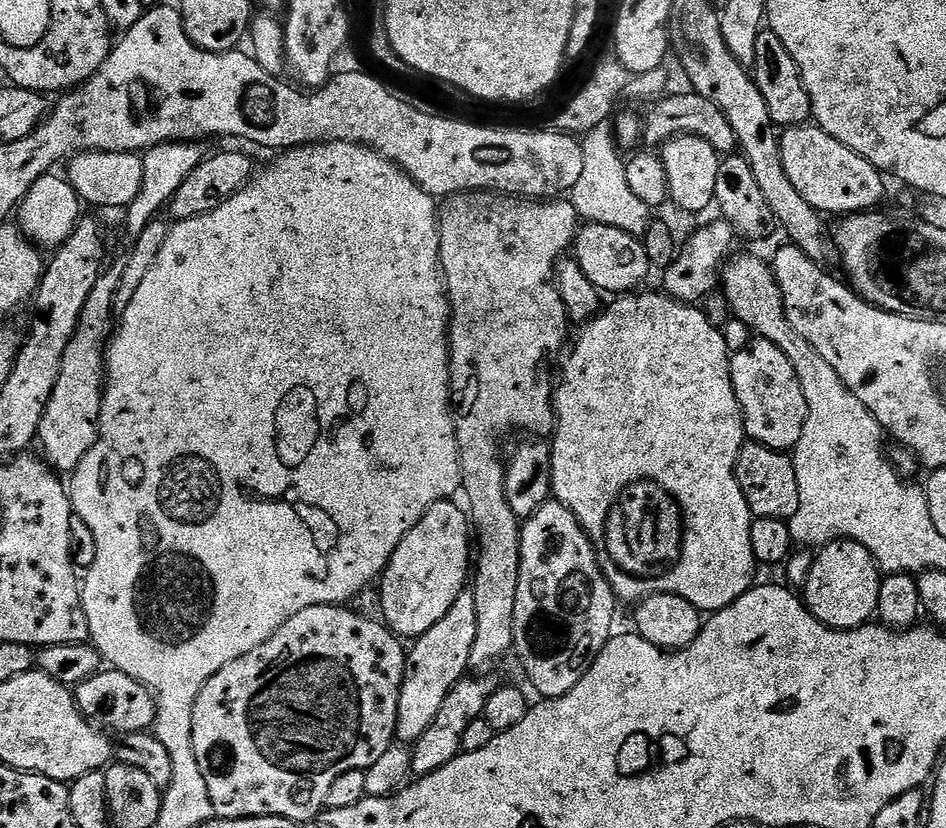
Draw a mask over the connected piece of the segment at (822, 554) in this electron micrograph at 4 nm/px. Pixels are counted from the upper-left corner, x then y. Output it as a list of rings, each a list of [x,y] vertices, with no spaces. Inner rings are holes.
[[[832,540],[816,552],[816,561],[810,570],[810,582],[802,590],[802,599],[808,608],[826,626],[837,630],[860,628],[876,616],[878,606],[878,590],[882,573],[876,566],[876,559],[862,546],[853,540]]]

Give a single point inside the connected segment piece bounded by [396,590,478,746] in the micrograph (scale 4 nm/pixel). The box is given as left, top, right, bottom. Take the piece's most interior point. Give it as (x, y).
(440, 658)

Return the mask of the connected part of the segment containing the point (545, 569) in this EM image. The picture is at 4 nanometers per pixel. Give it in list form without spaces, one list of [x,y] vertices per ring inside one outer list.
[[[555,498],[548,499],[529,520],[523,521],[520,529],[518,598],[514,601],[514,642],[512,643],[514,656],[520,659],[520,664],[524,667],[524,672],[528,675],[529,682],[541,692],[539,694],[541,697],[553,700],[570,690],[574,690],[574,686],[578,686],[578,682],[582,682],[582,678],[586,674],[586,670],[590,670],[594,658],[598,658],[598,654],[606,646],[606,642],[611,640],[614,635],[612,619],[616,616],[616,607],[618,607],[616,595],[612,592],[610,582],[604,577],[604,572],[600,569],[600,563],[596,557],[596,552],[592,549],[590,538],[584,532],[584,528],[578,522],[578,518],[574,518],[572,511],[564,504],[561,504],[559,500]]]

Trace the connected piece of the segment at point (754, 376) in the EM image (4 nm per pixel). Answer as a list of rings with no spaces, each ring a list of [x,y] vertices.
[[[756,338],[746,346],[746,350],[735,353],[731,361],[732,385],[740,403],[740,412],[744,415],[745,437],[751,443],[761,444],[770,450],[791,453],[798,438],[802,438],[808,407],[806,394],[802,394],[802,386],[790,358],[786,358],[774,342]]]

